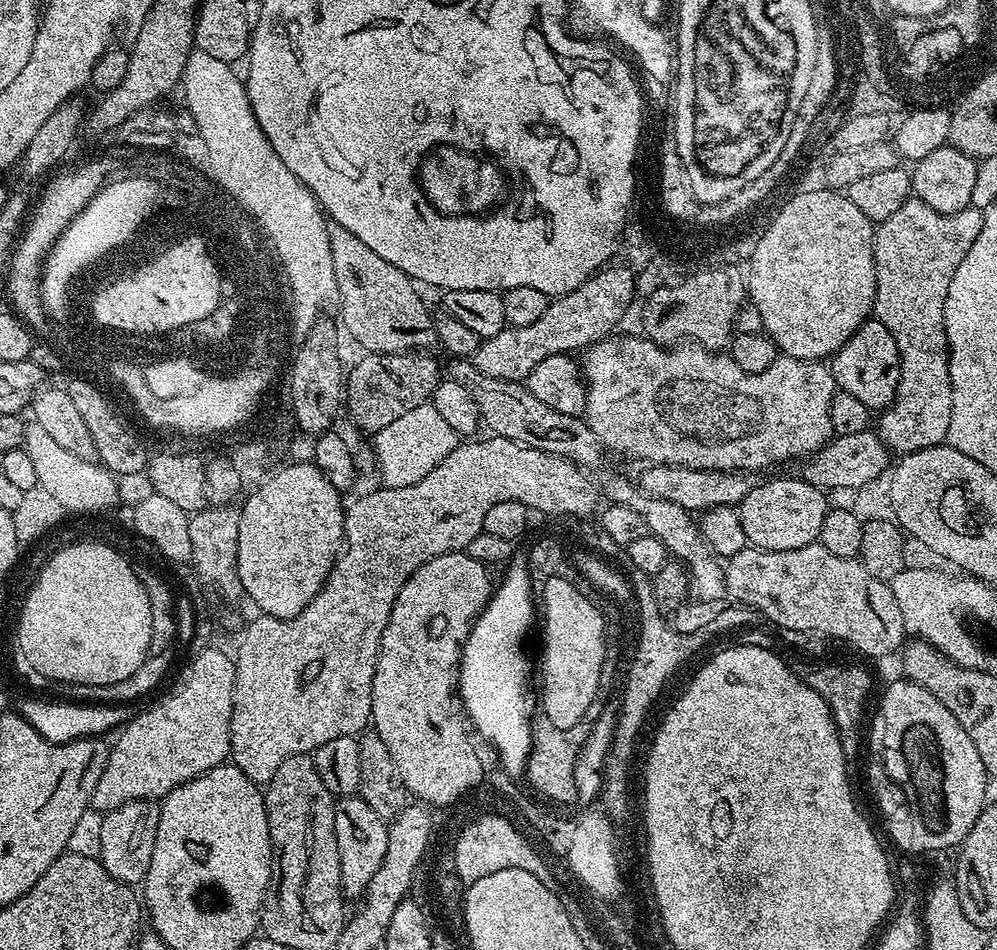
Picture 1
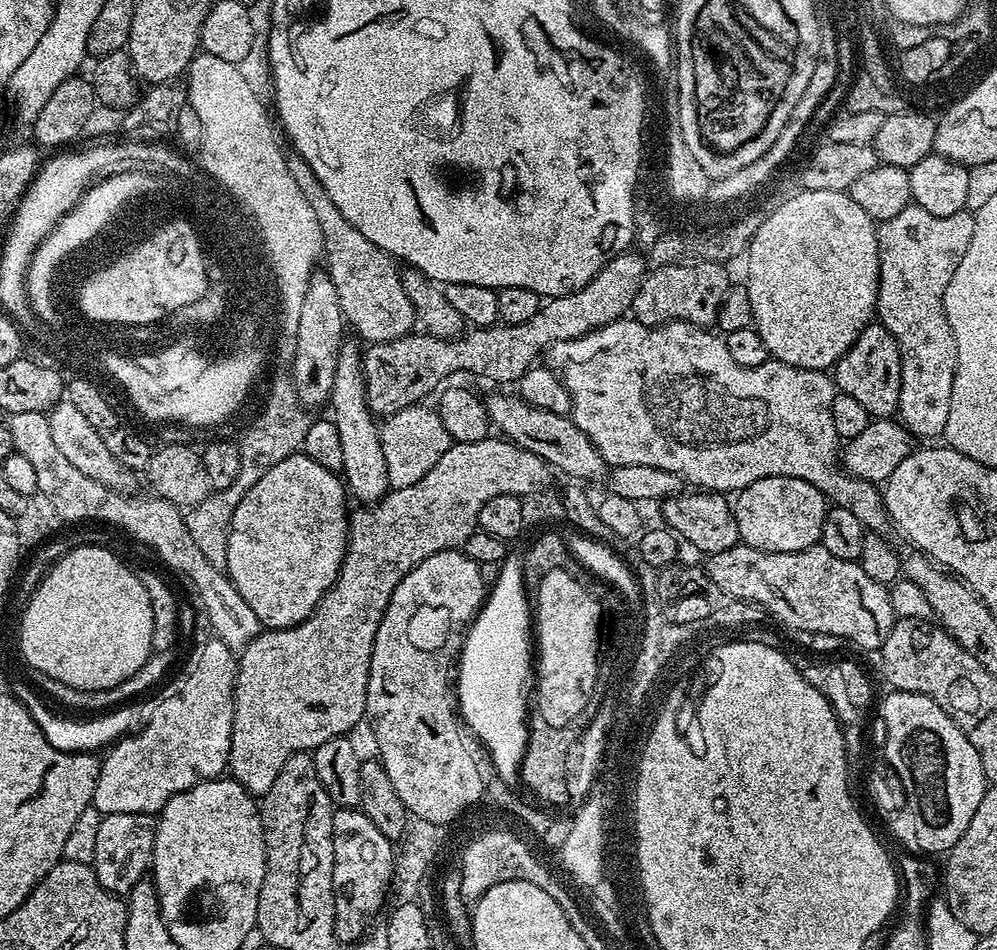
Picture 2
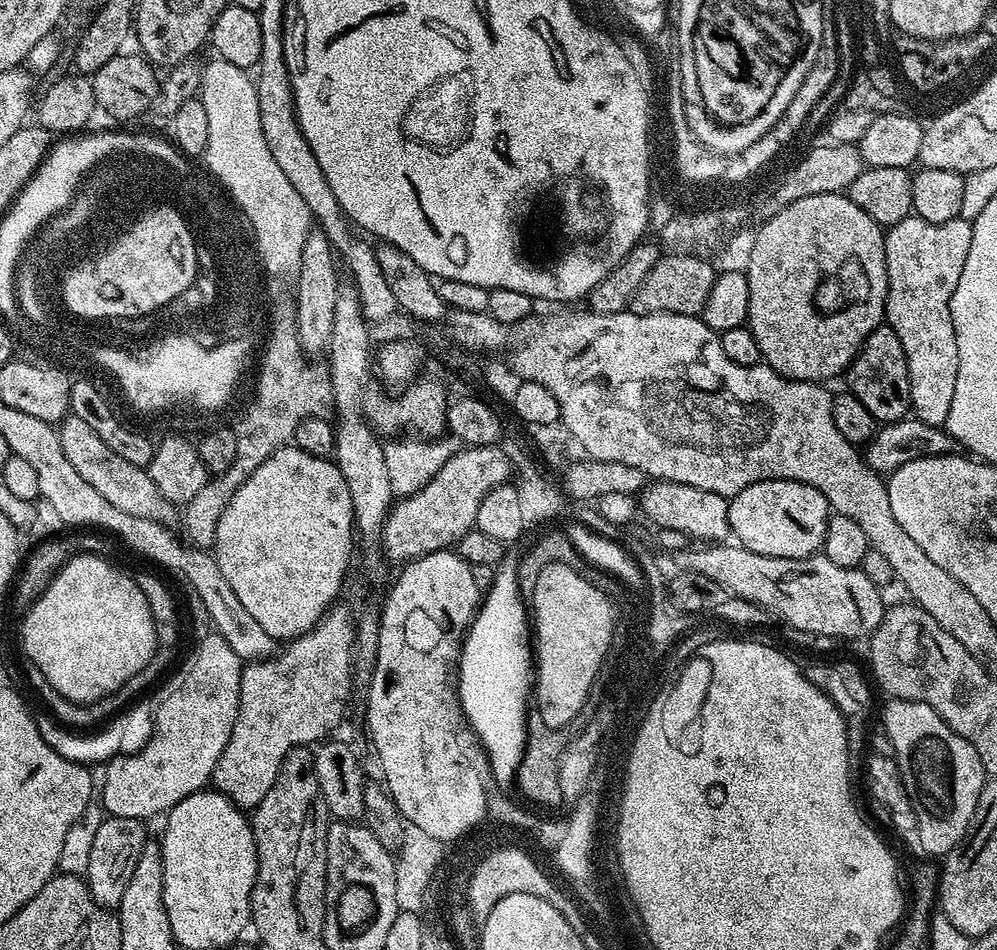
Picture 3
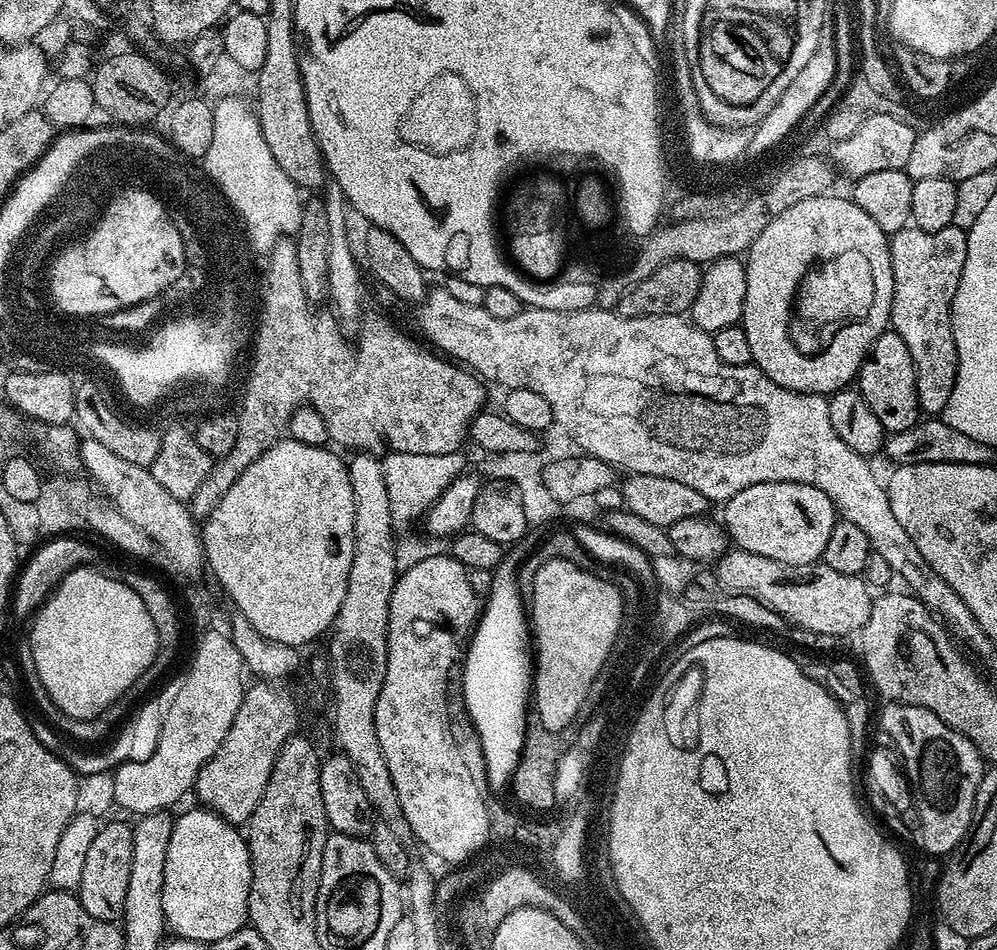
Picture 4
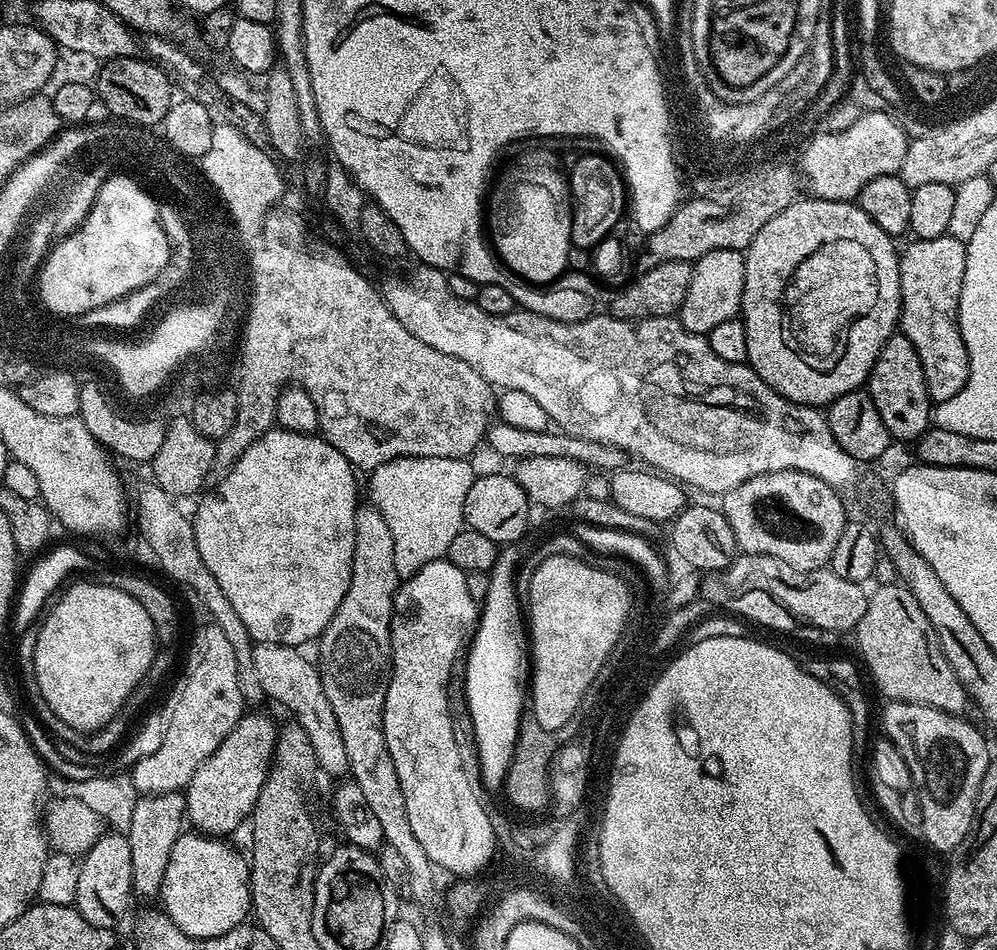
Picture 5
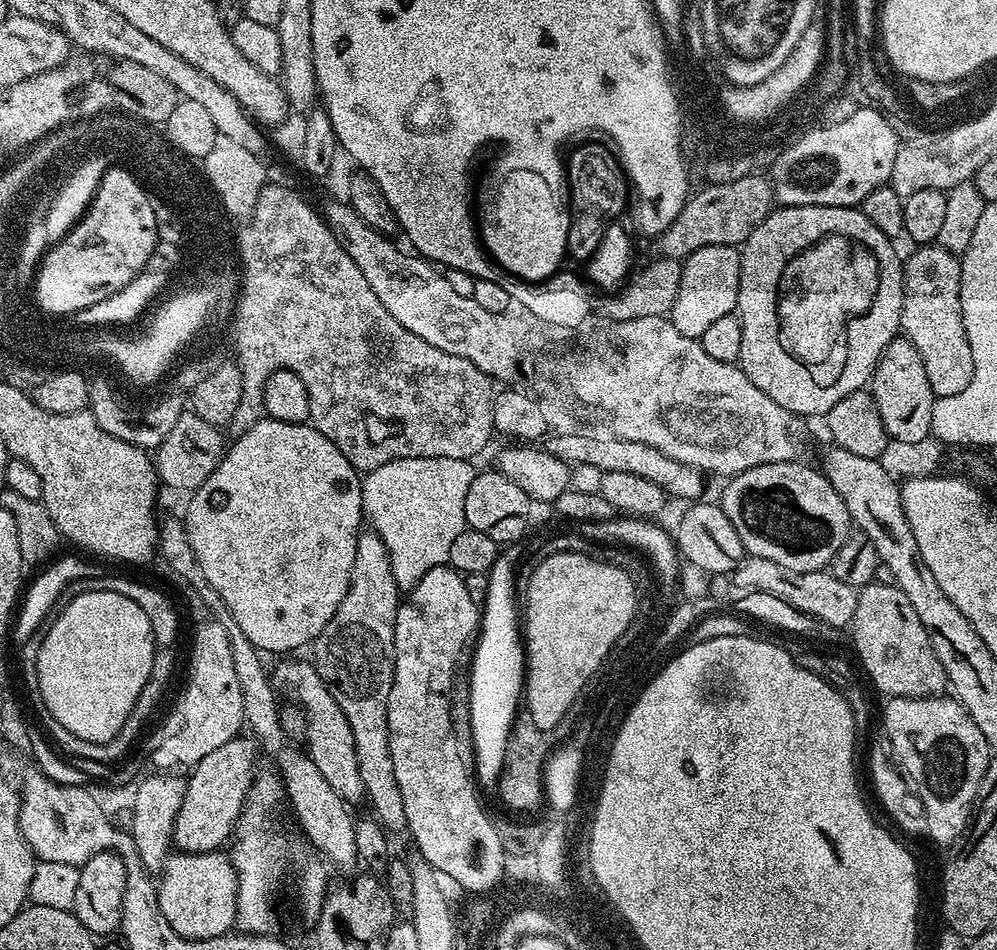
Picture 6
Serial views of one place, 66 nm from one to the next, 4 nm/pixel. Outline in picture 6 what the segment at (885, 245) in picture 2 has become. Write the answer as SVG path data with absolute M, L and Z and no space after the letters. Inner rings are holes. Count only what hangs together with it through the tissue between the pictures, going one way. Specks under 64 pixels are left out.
M920 246L915 249L909 260L903 261L904 270L904 305L900 327L914 346L918 346L918 354L922 354L922 363L926 366L926 378L930 378L930 386L937 398L962 394L966 386L970 386L970 378L974 378L974 354L971 353L970 338L964 325L962 302L960 301L960 268L961 261L953 252L939 246Z

